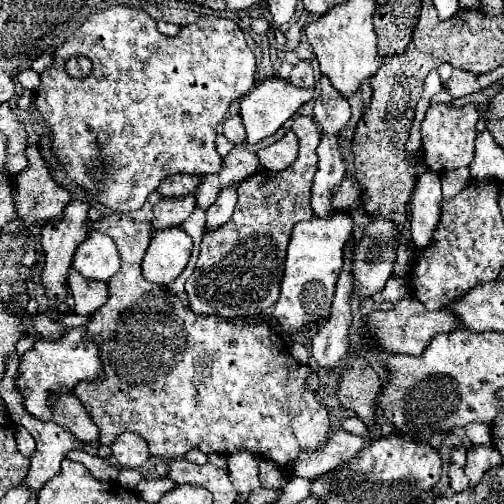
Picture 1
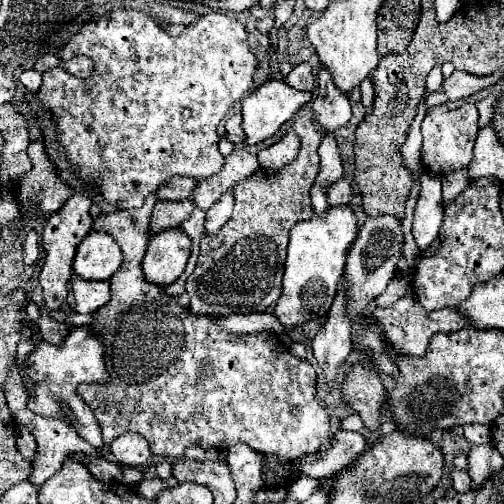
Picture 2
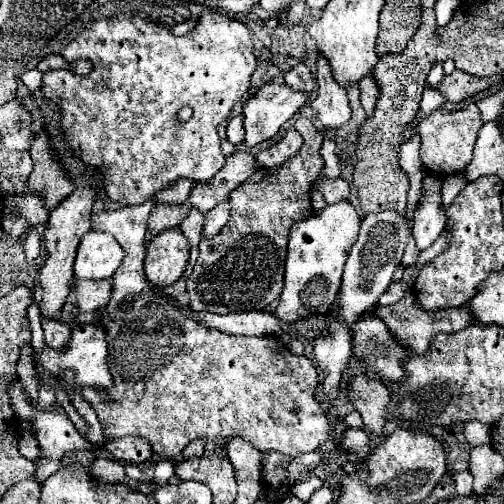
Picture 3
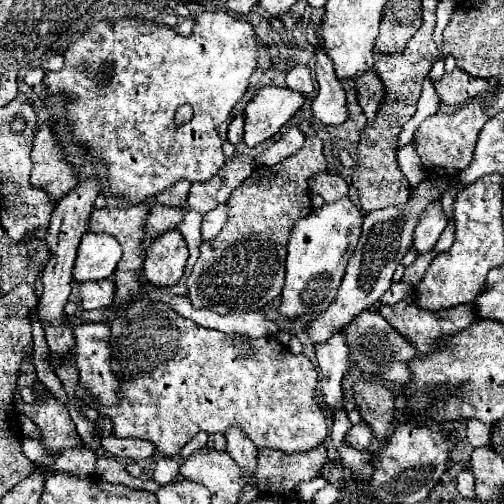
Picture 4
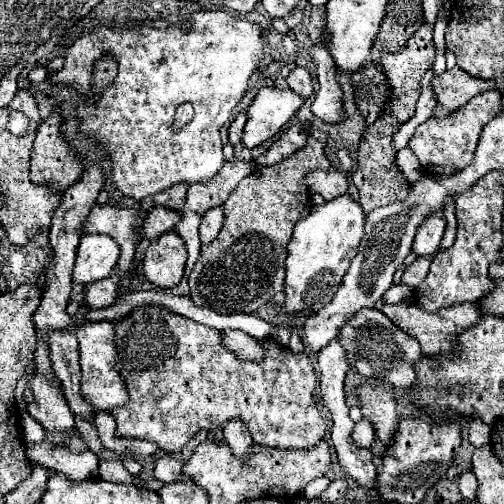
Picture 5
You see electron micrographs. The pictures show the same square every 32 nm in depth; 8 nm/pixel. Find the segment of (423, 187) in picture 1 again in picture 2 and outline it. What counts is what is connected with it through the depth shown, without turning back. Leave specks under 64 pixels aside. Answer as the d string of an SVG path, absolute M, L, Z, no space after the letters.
M424 172L420 182L422 182L422 188L414 208L412 234L414 234L416 246L420 250L426 250L440 234L440 228L444 222L444 206L442 206L442 190L440 190L438 174Z

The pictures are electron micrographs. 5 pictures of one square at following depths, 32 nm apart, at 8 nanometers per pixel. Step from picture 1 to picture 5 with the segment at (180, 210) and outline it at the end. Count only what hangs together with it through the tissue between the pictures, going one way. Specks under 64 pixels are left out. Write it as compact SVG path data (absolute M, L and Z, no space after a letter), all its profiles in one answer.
M154 206L142 224L142 236L146 240L156 240L162 232L172 230L180 222L180 212L172 212L168 208Z

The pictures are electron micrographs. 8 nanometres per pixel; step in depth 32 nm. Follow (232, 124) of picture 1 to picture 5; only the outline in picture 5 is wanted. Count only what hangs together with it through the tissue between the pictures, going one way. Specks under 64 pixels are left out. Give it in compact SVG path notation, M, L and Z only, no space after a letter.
M240 112L240 114L236 116L236 120L230 124L230 128L228 128L228 138L230 138L230 144L232 144L232 146L236 146L236 144L240 142L246 120L248 120L248 114L246 114L246 112Z

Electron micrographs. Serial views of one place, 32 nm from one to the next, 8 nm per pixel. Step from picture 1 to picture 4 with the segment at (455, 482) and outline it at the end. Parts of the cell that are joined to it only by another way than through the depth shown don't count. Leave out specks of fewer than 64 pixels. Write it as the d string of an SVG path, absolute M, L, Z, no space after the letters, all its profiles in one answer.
M462 470L456 476L456 484L462 498L474 498L474 474L470 470Z

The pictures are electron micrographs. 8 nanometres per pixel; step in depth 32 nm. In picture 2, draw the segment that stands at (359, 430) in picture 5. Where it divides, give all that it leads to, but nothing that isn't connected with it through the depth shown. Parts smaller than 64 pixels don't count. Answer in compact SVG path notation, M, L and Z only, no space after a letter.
M340 430L332 438L332 448L318 454L318 460L312 464L300 466L300 476L312 476L312 478L328 478L334 472L340 472L346 468L354 458L358 458L366 448L366 438L360 432L352 430Z

